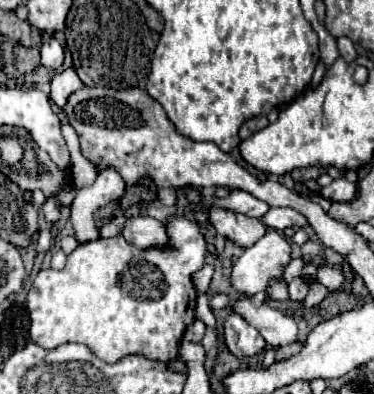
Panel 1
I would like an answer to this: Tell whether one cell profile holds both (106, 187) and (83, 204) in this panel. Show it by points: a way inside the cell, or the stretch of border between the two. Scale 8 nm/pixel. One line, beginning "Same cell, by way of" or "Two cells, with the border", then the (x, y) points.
Same cell, by way of (94, 196)

